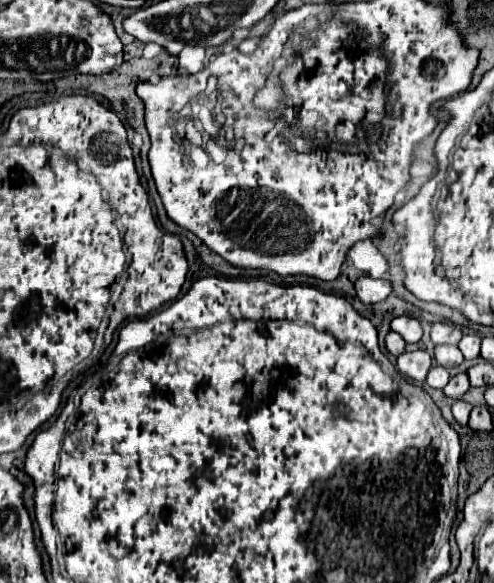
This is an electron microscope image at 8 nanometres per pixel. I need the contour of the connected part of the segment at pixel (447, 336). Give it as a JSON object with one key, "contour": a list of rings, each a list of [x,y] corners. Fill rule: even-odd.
{"contour":[[[436,322],[432,326],[432,342],[434,344],[458,344],[462,338],[462,330],[452,322]]]}

